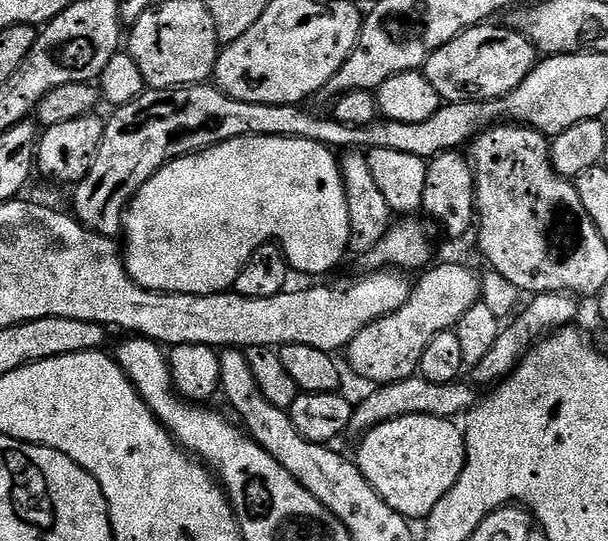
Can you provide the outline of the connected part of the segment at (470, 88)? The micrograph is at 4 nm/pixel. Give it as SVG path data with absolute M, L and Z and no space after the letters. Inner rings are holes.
M485 22L458 34L446 46L434 50L423 66L430 86L438 90L441 101L465 104L471 100L498 100L510 94L538 63L536 48L511 26L495 28Z

